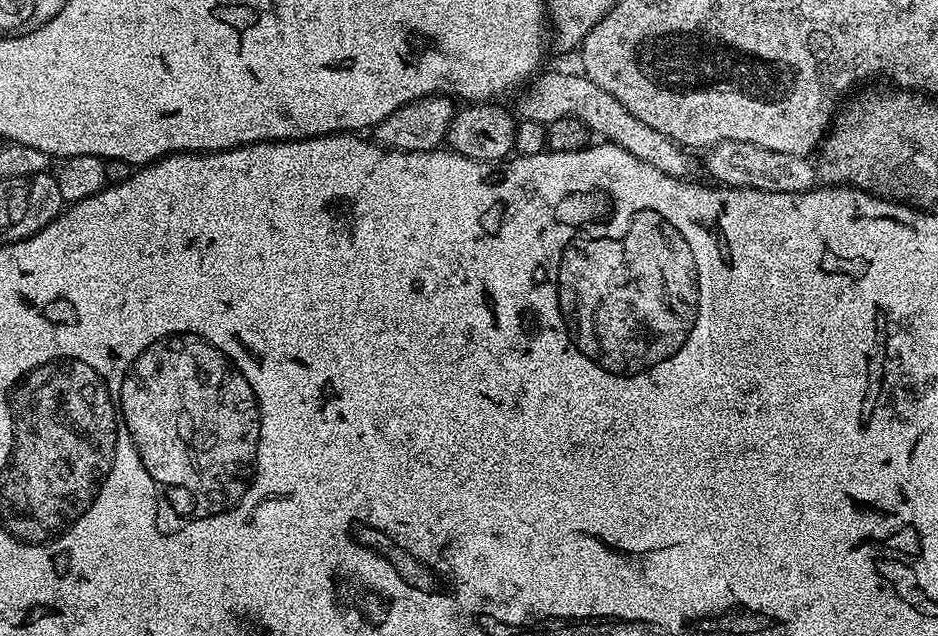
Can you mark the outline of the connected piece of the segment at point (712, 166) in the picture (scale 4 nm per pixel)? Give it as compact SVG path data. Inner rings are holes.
M718 142L707 149L704 164L715 183L730 188L753 188L782 194L808 192L817 187L815 163L809 157L794 154L778 154L778 150L766 150L766 146L754 146L750 142Z

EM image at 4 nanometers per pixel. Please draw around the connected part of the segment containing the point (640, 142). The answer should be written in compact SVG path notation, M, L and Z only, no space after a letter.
M544 70L519 93L519 96L520 101L517 102L515 111L520 120L533 120L547 126L556 122L558 118L573 116L580 119L592 134L603 138L607 143L624 148L630 154L634 154L634 158L642 158L642 162L662 170L662 174L681 178L693 175L692 160L688 157L691 155L681 145L675 144L666 134L658 134L654 126L638 122L638 118L634 118L634 114L630 114L630 110L626 110L626 106L622 106L622 102L618 102L614 94L606 94L606 90L602 90L602 86L595 84L588 76Z

